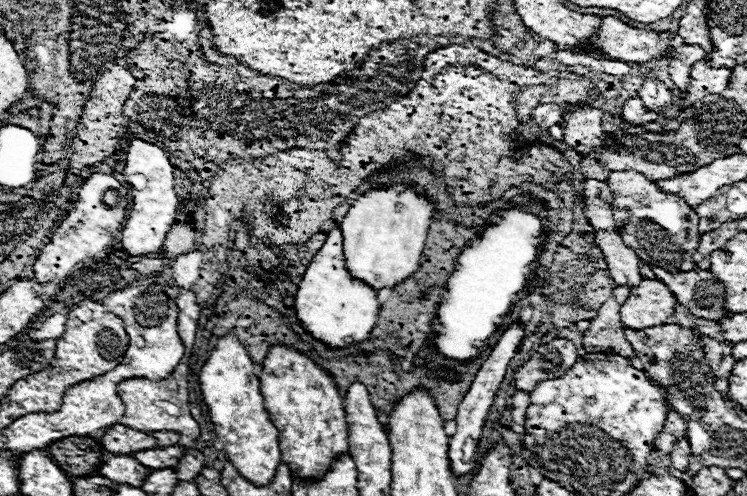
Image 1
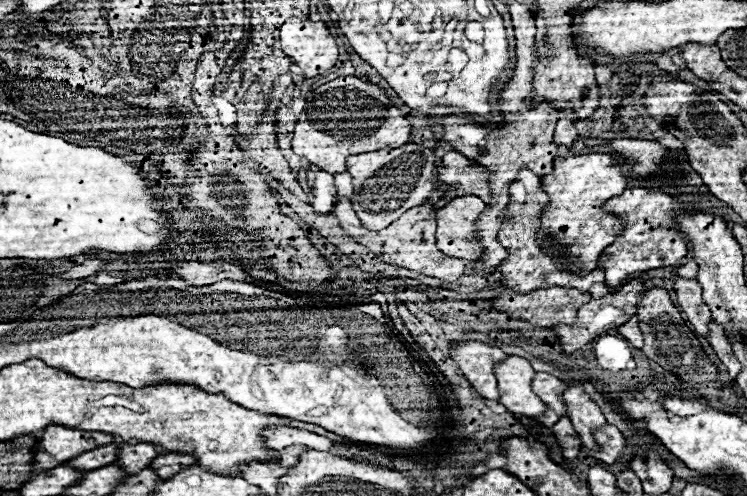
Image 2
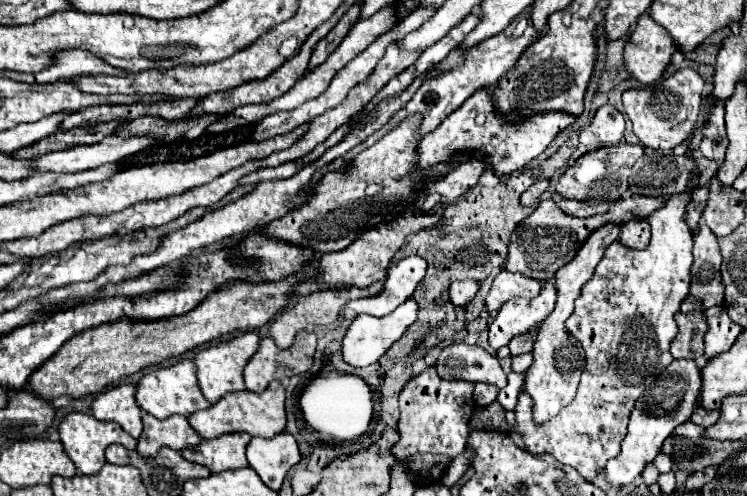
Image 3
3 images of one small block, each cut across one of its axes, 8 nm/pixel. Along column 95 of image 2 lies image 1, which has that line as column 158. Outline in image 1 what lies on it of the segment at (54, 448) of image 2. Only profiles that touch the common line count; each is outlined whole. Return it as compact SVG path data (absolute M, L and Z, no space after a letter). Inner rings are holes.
M116 424L106 430L106 434L100 438L100 444L104 444L104 450L112 454L136 454L152 448L174 446L178 444L178 440L178 432L136 432L132 428Z

